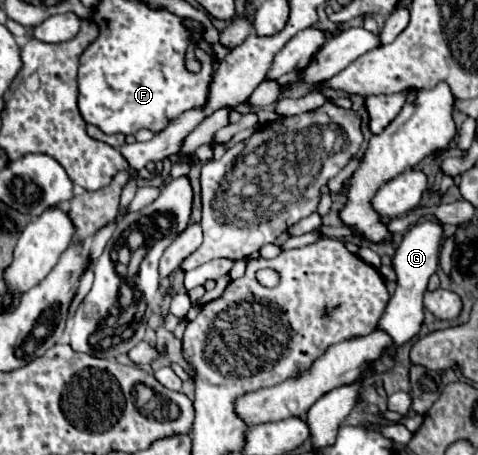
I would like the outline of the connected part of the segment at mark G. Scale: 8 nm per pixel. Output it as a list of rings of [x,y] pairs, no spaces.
[[[420,221],[398,243],[396,253],[392,257],[392,269],[396,273],[398,287],[396,287],[396,291],[394,291],[394,295],[392,295],[380,323],[378,323],[380,329],[386,329],[386,333],[390,333],[390,337],[394,341],[394,347],[390,347],[378,361],[374,361],[372,369],[390,371],[392,365],[394,365],[392,357],[394,357],[396,349],[402,343],[406,343],[408,339],[412,339],[420,331],[420,325],[424,321],[422,293],[426,291],[430,275],[436,273],[436,269],[438,269],[438,255],[440,255],[440,241],[442,239],[444,239],[444,229],[442,229],[440,223],[436,223],[436,221]]]

